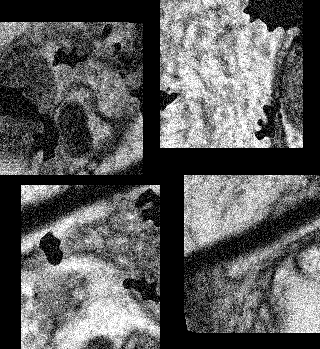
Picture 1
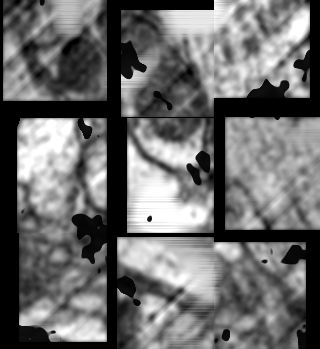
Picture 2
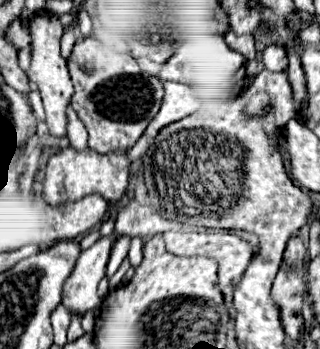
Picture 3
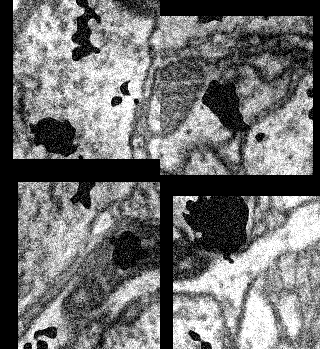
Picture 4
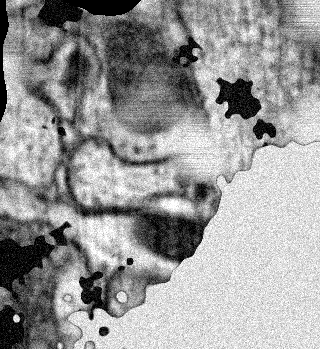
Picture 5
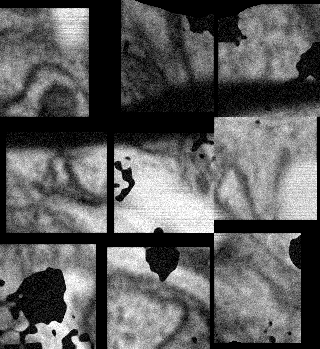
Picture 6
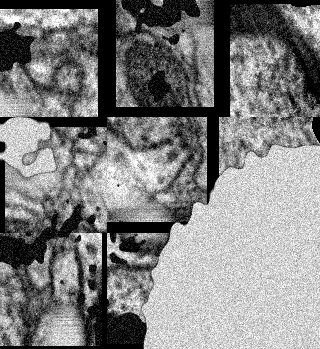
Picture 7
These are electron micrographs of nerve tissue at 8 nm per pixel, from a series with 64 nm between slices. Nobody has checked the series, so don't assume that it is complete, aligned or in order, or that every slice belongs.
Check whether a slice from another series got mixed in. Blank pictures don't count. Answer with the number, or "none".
3

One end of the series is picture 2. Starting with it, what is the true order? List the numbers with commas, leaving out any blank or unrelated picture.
2, 1, 6, 5, 4, 7

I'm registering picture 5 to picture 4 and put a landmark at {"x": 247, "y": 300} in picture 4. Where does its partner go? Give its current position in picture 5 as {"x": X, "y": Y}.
{"x": 82, "y": 265}

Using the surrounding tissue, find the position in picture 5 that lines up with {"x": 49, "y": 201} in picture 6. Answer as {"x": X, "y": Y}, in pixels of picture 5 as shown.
{"x": 51, "y": 213}

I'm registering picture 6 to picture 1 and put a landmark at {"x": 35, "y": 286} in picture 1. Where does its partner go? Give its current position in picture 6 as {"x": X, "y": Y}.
{"x": 122, "y": 309}

